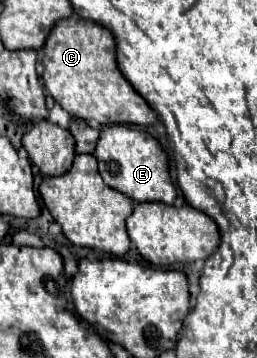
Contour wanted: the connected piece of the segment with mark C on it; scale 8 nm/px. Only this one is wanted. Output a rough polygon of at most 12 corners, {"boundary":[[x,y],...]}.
{"boundary":[[58,22],[44,88],[72,118],[156,122],[100,24]]}

